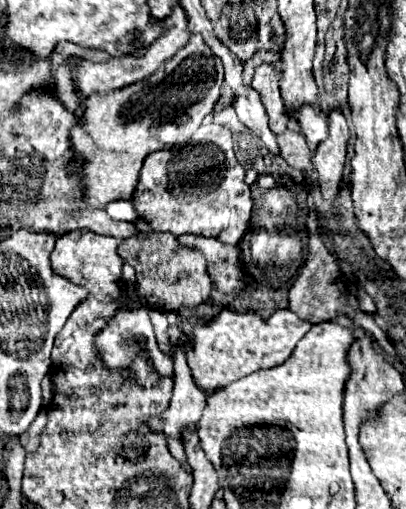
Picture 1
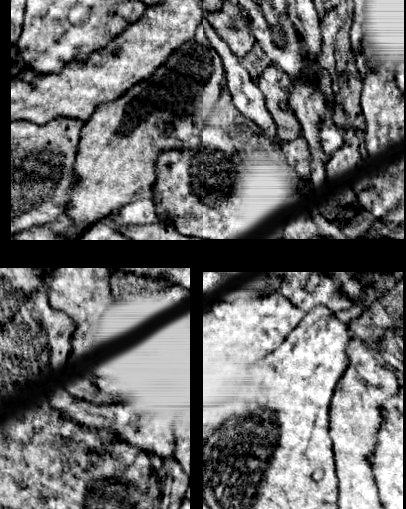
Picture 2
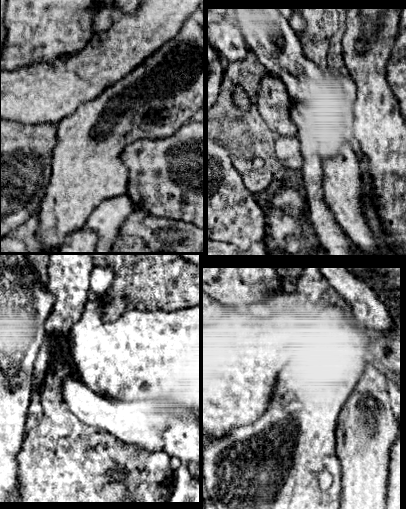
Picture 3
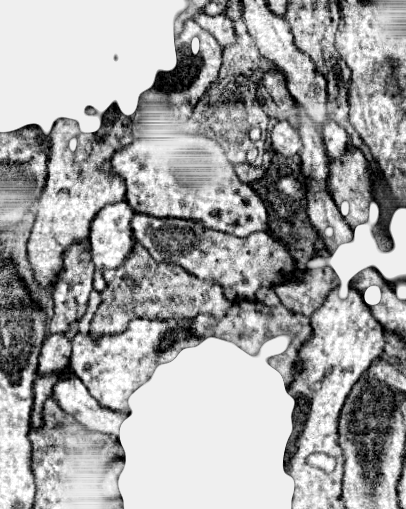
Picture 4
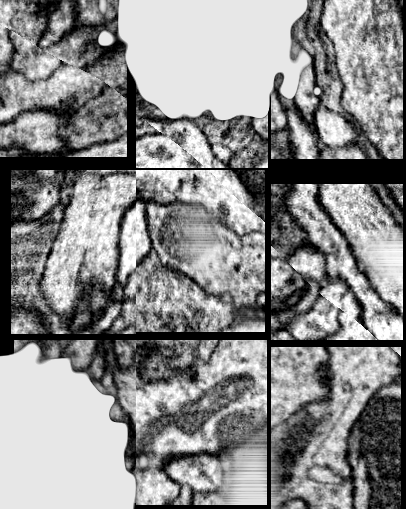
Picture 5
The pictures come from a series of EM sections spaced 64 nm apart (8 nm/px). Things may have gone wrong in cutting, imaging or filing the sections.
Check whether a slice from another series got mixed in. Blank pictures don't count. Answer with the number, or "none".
none

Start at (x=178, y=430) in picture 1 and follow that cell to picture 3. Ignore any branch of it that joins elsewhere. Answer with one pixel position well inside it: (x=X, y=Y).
(x=178, y=432)

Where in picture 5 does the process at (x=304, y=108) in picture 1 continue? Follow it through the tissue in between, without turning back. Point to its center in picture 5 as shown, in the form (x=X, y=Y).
(x=335, y=131)

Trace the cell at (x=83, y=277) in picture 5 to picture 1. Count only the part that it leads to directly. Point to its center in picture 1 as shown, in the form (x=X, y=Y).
(x=186, y=90)

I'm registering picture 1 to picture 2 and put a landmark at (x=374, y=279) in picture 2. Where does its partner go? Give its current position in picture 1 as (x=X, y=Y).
(x=388, y=285)

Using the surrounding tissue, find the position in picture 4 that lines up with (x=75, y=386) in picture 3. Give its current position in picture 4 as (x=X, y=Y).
(x=79, y=394)

